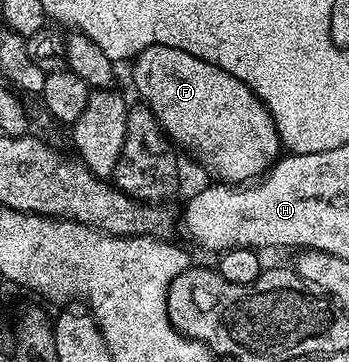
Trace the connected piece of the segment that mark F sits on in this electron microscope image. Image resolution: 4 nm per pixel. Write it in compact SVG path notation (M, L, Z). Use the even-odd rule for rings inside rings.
M152 45L144 49L132 60L134 66L134 87L143 104L158 118L163 132L179 148L183 147L188 154L211 175L211 180L231 185L246 185L266 174L280 158L280 140L274 118L270 110L264 106L232 73L224 73L224 69L216 69L216 65L208 65L208 61L200 61L200 57L192 57L192 53L184 53L180 49L172 49L168 45Z

